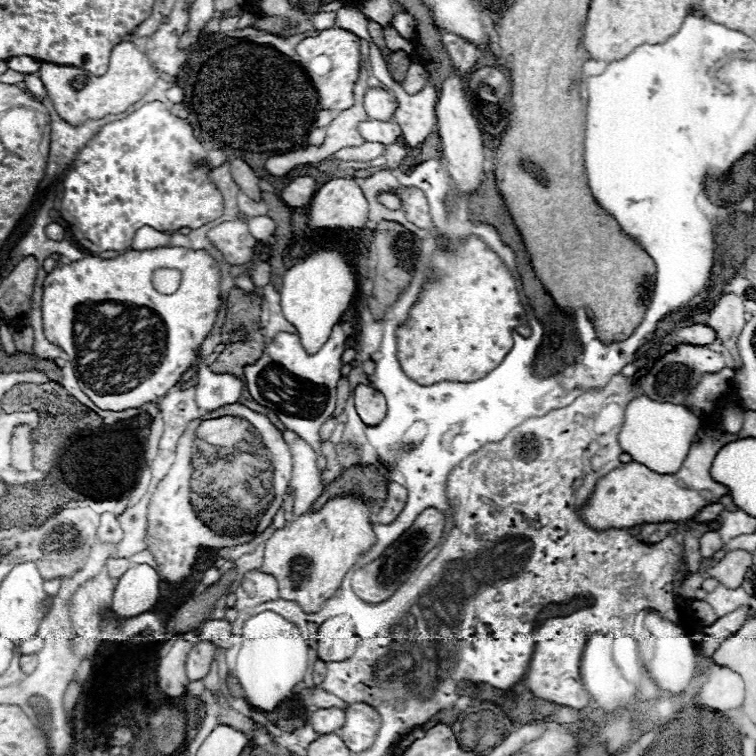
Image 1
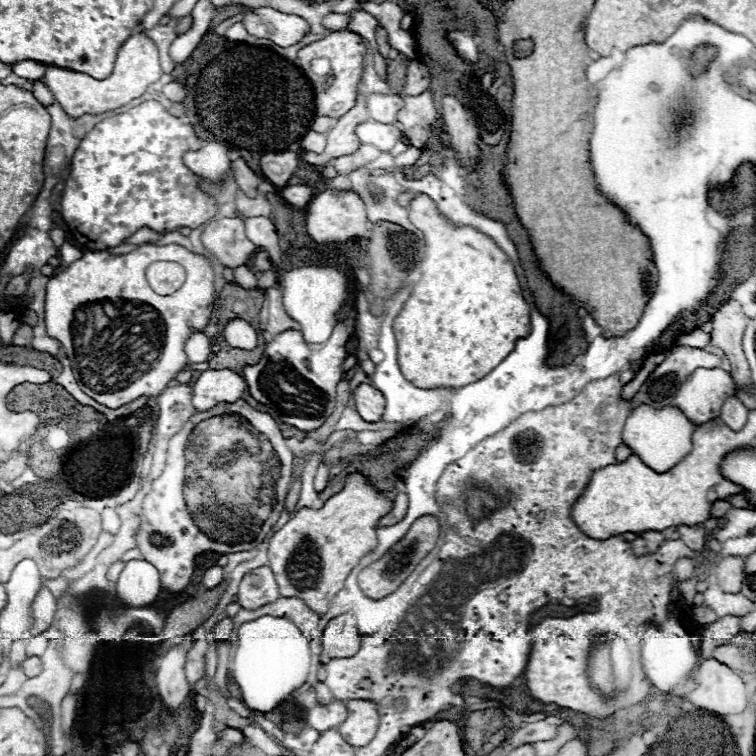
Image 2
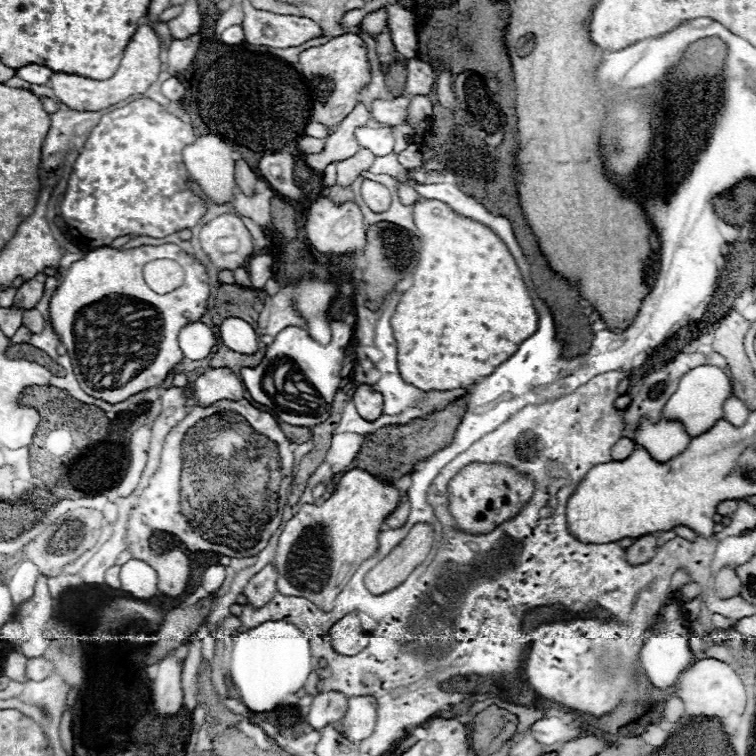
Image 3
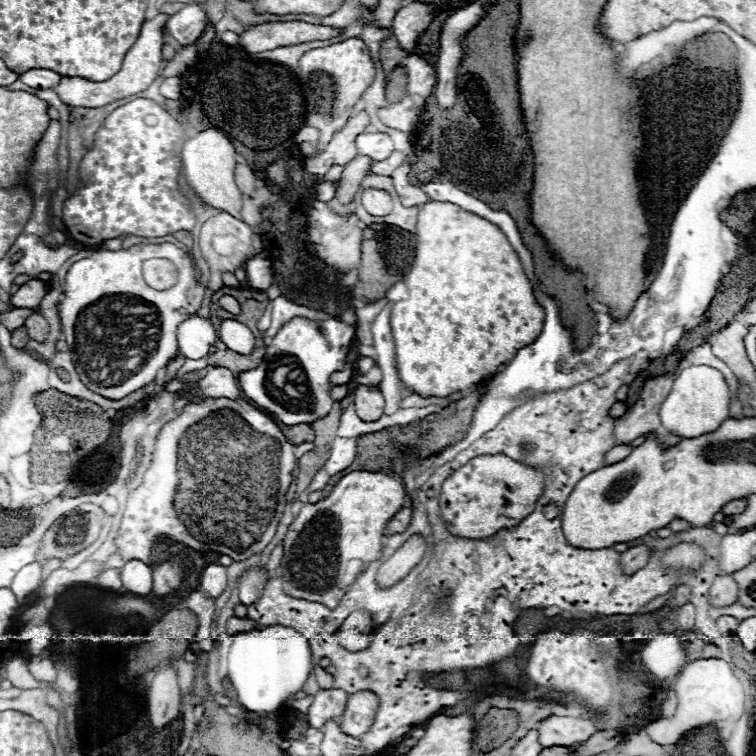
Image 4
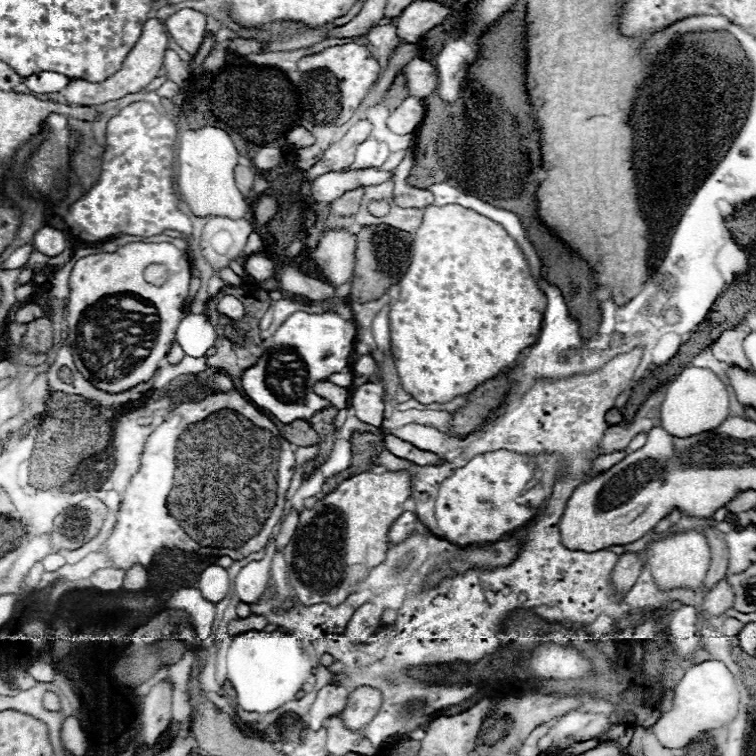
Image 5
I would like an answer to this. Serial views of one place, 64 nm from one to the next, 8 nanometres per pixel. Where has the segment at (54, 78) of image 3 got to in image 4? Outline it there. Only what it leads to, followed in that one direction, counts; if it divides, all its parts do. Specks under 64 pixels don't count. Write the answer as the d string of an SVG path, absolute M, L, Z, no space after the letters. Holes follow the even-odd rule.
M158 14L152 20L146 20L140 28L140 34L136 38L136 42L132 44L132 48L126 52L124 62L120 72L116 72L112 78L104 80L104 82L92 82L86 78L76 78L76 76L60 76L60 82L54 86L54 92L58 94L58 98L68 104L68 106L82 106L82 108L100 108L106 104L112 104L116 100L122 100L126 96L138 94L142 90L146 90L156 76L160 76L160 68L162 68L162 28L166 24L170 16L168 14Z

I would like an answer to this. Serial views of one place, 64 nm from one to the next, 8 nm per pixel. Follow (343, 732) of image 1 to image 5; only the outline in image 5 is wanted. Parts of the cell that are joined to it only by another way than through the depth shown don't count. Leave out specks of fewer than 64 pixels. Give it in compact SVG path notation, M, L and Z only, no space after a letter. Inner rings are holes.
M356 688L350 692L346 708L340 712L342 722L352 732L362 732L382 706L382 694L376 688Z

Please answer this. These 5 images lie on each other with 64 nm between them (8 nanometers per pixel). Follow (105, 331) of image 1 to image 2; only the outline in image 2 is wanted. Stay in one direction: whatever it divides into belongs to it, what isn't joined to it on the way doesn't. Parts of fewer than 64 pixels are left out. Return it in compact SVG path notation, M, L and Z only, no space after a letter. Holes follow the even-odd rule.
M144 244L122 256L110 256L108 252L86 252L80 260L50 276L44 298L44 324L46 334L60 342L68 360L72 362L80 388L98 404L114 410L142 396L158 396L168 388L176 374L188 366L184 344L192 332L206 330L214 302L214 268L206 256L194 254L178 244ZM152 262L176 262L186 270L186 282L182 284L180 292L160 296L148 286L146 268Z

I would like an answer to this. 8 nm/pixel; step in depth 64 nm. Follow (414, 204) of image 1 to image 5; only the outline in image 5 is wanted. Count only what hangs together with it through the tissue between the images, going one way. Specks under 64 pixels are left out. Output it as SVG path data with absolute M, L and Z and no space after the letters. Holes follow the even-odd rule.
M446 204L446 206L426 206L424 208L424 218L420 228L414 234L414 244L412 244L412 262L408 272L402 276L400 280L400 300L396 300L390 308L390 336L392 336L392 356L394 356L394 364L398 370L398 378L402 388L412 394L418 402L428 404L428 402L448 402L458 394L468 394L472 392L478 384L494 378L496 374L500 374L500 370L504 370L506 366L510 366L516 356L520 354L520 350L532 346L538 336L540 336L540 328L542 328L542 318L544 318L544 310L546 310L546 298L540 292L540 288L536 286L536 280L530 276L530 268L524 260L524 254L520 252L520 248L516 246L516 242L506 234L506 230L472 212L466 210L458 204Z

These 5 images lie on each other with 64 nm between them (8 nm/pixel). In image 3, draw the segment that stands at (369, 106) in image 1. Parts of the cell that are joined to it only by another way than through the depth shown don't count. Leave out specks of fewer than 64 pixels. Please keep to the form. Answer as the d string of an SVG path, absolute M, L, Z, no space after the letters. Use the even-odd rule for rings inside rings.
M398 96L392 100L374 100L372 102L372 116L388 126L402 126L408 110L408 98Z

